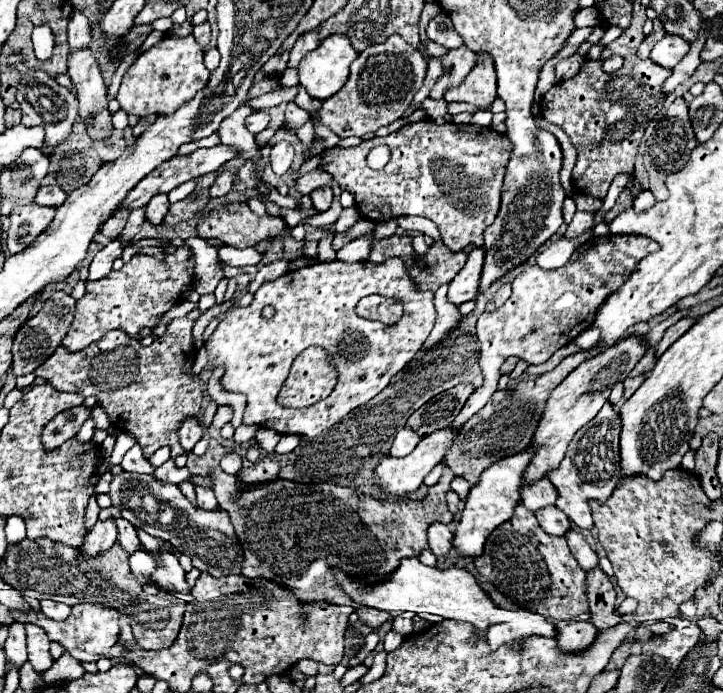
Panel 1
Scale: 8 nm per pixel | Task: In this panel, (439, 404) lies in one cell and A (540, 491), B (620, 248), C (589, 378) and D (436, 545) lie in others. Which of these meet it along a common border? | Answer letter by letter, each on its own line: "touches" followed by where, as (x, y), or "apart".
A: apart
B: touches (461, 407)
C: apart
D: apart

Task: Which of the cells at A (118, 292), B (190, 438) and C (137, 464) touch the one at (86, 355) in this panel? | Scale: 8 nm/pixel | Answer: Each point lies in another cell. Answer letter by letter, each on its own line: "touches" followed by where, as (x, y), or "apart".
A: touches (100, 338)
B: touches (177, 429)
C: touches (142, 451)

